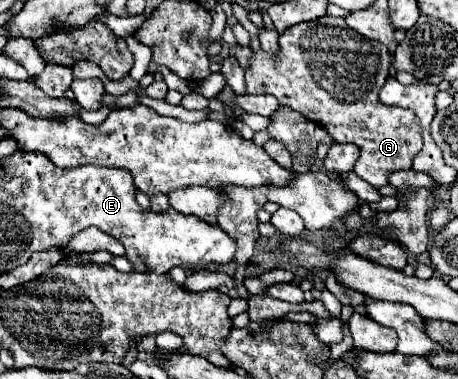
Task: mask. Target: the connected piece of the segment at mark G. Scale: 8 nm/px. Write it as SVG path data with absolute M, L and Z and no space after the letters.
M320 16L280 34L280 58L268 56L264 50L252 54L252 64L246 70L246 92L272 94L282 106L290 106L324 126L336 142L356 144L362 156L354 172L368 184L382 188L392 172L412 168L412 160L422 146L416 114L412 110L404 114L402 108L384 106L378 100L378 92L390 76L390 66L390 50L382 42L360 36L348 28L344 18Z

